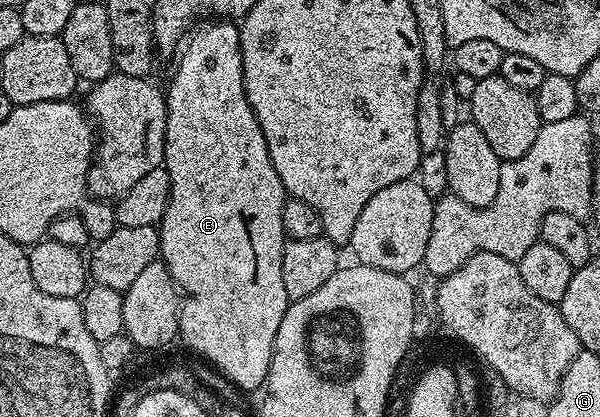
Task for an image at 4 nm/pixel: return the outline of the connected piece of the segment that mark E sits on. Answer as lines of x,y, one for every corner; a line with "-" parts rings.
210,19
199,24
185,38
181,46
182,58
174,69
174,82
166,94
166,159
164,168
170,176
170,198
168,207
162,216
162,224
157,226
160,259
168,267
174,284
184,294
178,310
178,337
198,357
211,361
232,384
238,389
261,390
266,383
266,376
272,363
272,351
276,343
276,331
280,331
280,319
284,319
286,307
291,300
284,291
284,278
280,275
280,255
282,246
288,238
282,226
284,203
288,200
286,188
280,183
280,175
276,175
276,167
272,167
272,159
268,155
268,143
264,143
264,131
260,131
260,123
256,119
254,109
248,103
248,95
244,91
244,67
242,66
242,48
240,47
240,29
230,19

